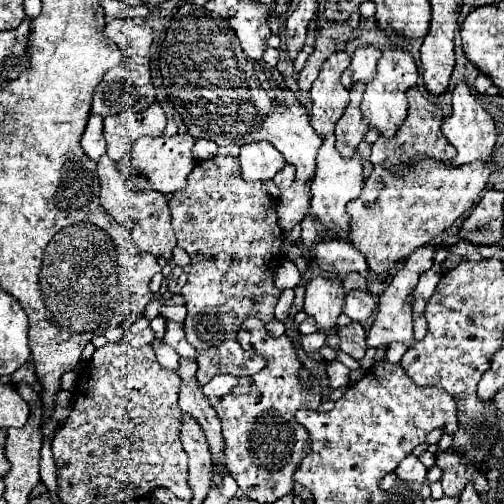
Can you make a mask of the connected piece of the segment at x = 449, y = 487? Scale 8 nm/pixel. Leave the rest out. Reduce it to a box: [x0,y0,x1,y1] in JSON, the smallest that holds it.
[436,451,488,497]

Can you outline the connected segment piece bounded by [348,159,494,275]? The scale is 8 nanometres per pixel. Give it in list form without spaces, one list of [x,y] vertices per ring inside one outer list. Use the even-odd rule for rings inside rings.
[[[426,159],[410,165],[402,177],[396,177],[388,171],[388,163],[376,165],[374,173],[362,187],[362,193],[348,203],[348,241],[366,257],[370,273],[386,275],[398,261],[408,259],[412,251],[432,241],[472,209],[478,203],[492,169],[492,163],[482,161],[464,167],[450,167]]]

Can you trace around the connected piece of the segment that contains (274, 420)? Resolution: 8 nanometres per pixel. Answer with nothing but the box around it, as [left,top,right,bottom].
[202,317,320,503]

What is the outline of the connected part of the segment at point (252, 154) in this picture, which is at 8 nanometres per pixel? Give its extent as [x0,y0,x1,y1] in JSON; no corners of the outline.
[238,141,286,181]

